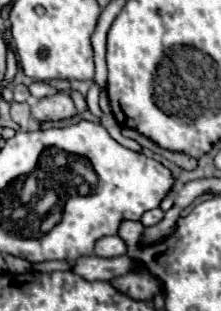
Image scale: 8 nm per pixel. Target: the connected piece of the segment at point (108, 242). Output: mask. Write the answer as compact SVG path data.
M102 237L98 239L98 245L96 245L96 255L98 257L118 257L118 255L126 255L128 251L128 245L118 237Z

